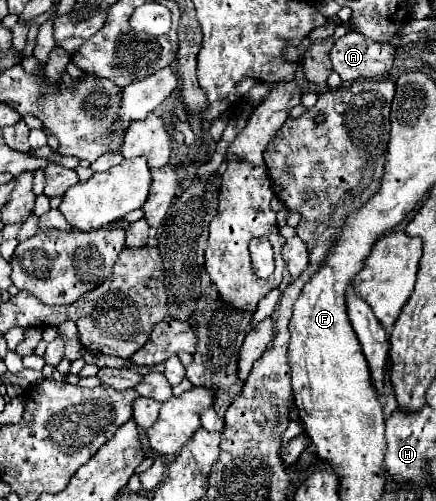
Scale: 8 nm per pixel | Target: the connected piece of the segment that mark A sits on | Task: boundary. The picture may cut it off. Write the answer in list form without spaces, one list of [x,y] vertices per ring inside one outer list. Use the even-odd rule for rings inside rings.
[[[347,31],[347,35],[335,41],[329,57],[333,71],[339,73],[343,81],[375,79],[383,77],[393,67],[395,47],[389,43],[373,43],[373,39],[365,39],[365,35]]]

